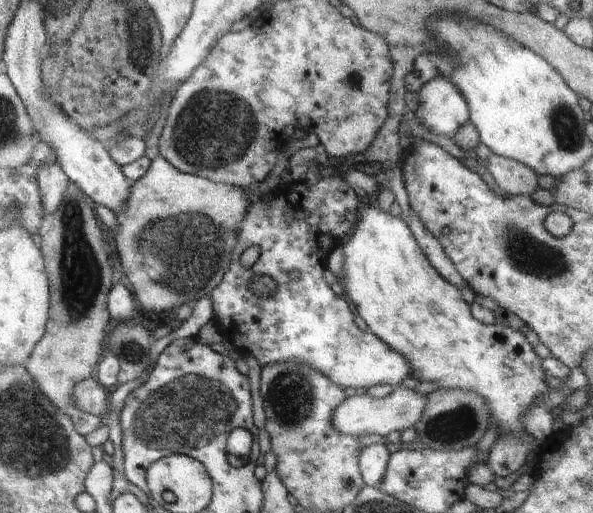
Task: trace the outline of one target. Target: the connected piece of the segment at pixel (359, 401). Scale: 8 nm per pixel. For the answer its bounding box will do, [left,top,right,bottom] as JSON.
[331,385,427,437]

